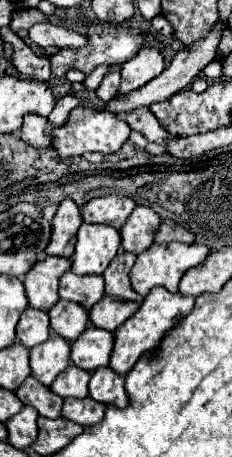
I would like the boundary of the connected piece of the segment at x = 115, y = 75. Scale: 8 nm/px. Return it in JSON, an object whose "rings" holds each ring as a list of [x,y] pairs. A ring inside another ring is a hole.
{"rings":[[[110,72],[110,74],[104,76],[104,80],[98,86],[96,94],[98,94],[100,100],[108,102],[108,100],[112,100],[118,94],[118,88],[120,88],[120,72]]]}

